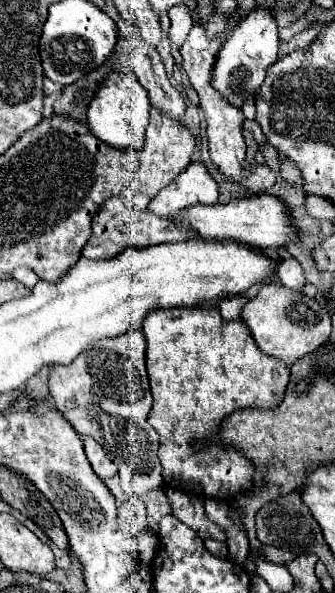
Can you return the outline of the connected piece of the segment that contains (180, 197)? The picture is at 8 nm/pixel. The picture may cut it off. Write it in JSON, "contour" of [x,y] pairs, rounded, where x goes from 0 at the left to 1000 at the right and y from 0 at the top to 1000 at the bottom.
{"contour":[[[570,273],[516,310],[499,310],[445,344],[445,354],[469,364],[528,364],[546,351],[582,344],[642,344],[654,314],[630,300],[606,273]]]}

